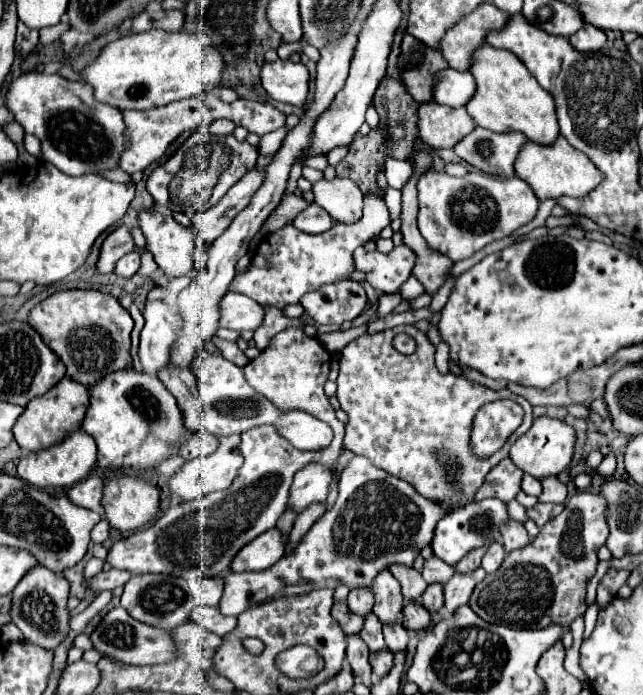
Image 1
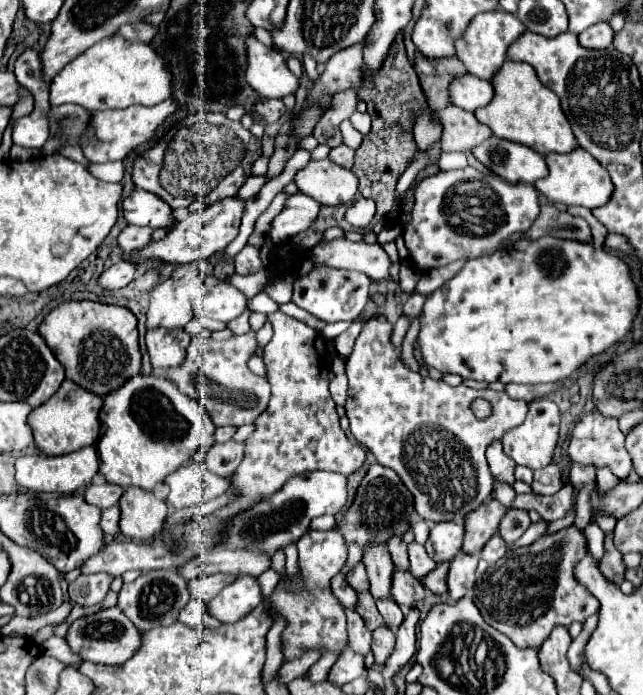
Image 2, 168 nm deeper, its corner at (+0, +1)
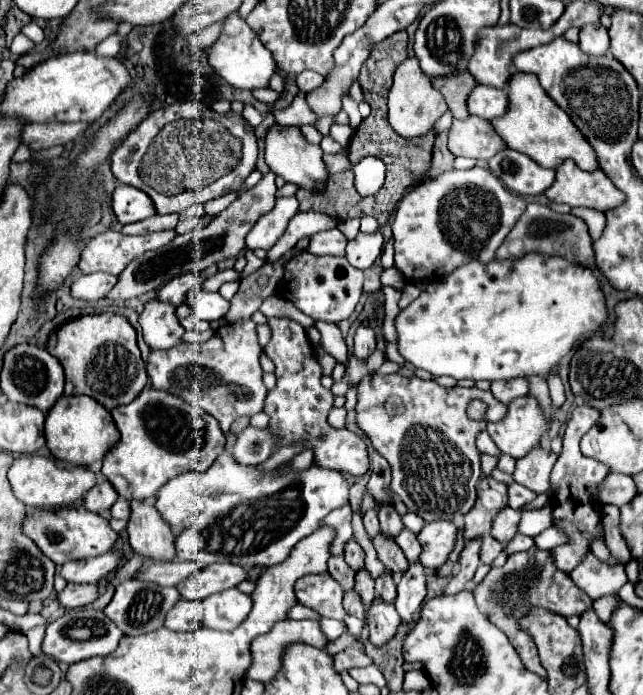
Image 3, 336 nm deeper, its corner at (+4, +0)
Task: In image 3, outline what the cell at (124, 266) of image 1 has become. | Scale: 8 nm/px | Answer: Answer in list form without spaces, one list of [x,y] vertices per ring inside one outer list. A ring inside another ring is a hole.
[[[104,273],[78,275],[76,279],[72,279],[70,295],[82,301],[98,301],[108,293],[108,289],[112,289],[112,283],[116,283],[114,275],[104,275]]]

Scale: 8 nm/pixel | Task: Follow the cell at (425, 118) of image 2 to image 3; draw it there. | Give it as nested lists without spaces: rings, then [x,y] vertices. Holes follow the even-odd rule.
[[[416,57],[404,59],[394,71],[394,83],[388,95],[388,121],[402,137],[420,137],[432,129],[432,125],[446,111],[446,101],[438,89],[432,87],[432,79],[426,77],[420,69]]]

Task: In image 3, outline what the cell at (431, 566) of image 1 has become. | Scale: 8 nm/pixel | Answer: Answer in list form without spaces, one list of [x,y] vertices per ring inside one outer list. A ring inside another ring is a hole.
[[[404,527],[404,529],[398,533],[396,543],[402,547],[402,551],[404,551],[404,555],[406,555],[408,561],[416,561],[416,559],[418,559],[418,555],[420,555],[420,543],[418,543],[418,539],[416,539],[416,533],[412,533],[412,531],[408,531],[408,529]]]

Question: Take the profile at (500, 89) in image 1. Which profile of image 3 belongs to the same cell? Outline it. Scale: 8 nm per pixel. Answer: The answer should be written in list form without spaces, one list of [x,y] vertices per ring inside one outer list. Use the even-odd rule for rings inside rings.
[[[516,73],[516,79],[512,79],[512,87],[508,87],[508,97],[510,97],[508,115],[494,119],[492,125],[510,149],[524,153],[530,159],[534,159],[538,165],[550,167],[550,169],[560,167],[566,159],[572,159],[584,171],[600,169],[594,147],[572,123],[572,119],[560,107],[556,107],[556,103],[546,95],[536,75]]]

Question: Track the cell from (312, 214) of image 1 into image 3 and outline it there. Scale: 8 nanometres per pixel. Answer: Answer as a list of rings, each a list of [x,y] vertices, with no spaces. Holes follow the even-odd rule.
[[[278,197],[276,207],[258,219],[256,227],[252,227],[250,235],[246,237],[248,249],[270,249],[278,237],[284,233],[288,221],[298,213],[296,197]]]

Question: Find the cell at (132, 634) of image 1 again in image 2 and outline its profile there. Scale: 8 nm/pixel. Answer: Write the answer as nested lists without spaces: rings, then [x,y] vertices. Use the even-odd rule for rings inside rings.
[[[118,606],[108,608],[108,610],[100,610],[100,612],[92,614],[92,616],[86,616],[86,618],[80,618],[80,620],[72,622],[70,628],[68,628],[66,640],[68,640],[70,648],[76,654],[80,654],[84,660],[98,662],[98,664],[108,664],[108,666],[124,664],[142,646],[140,630],[136,630],[132,620],[128,620]]]

